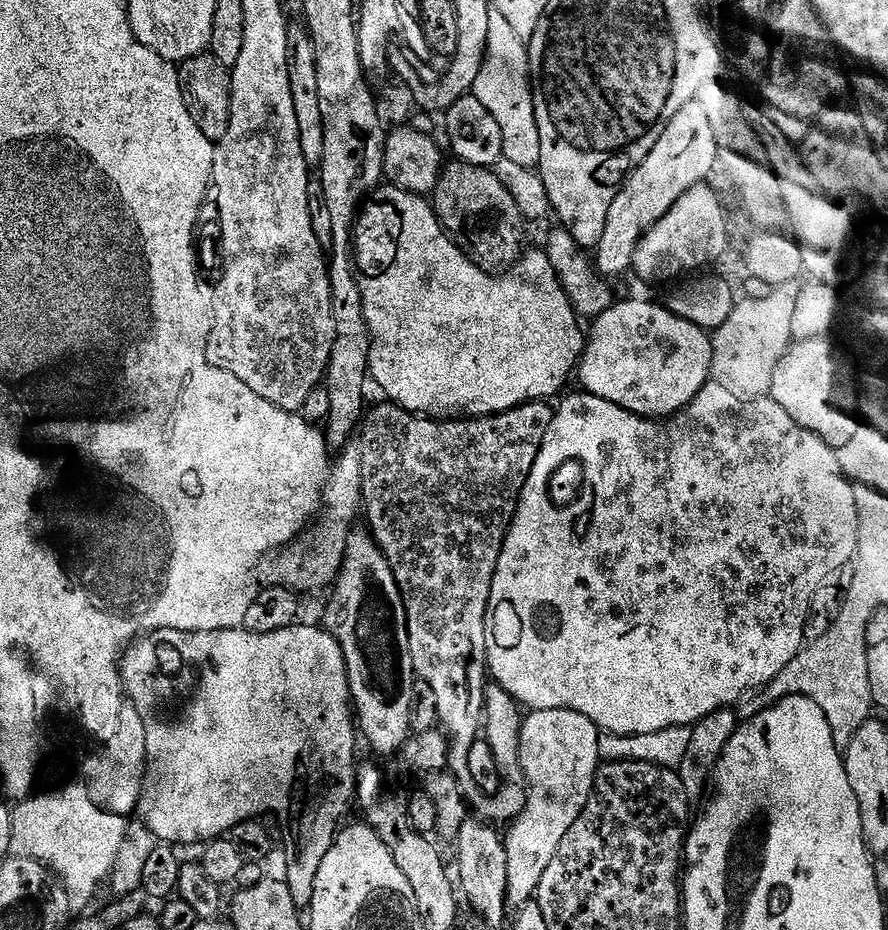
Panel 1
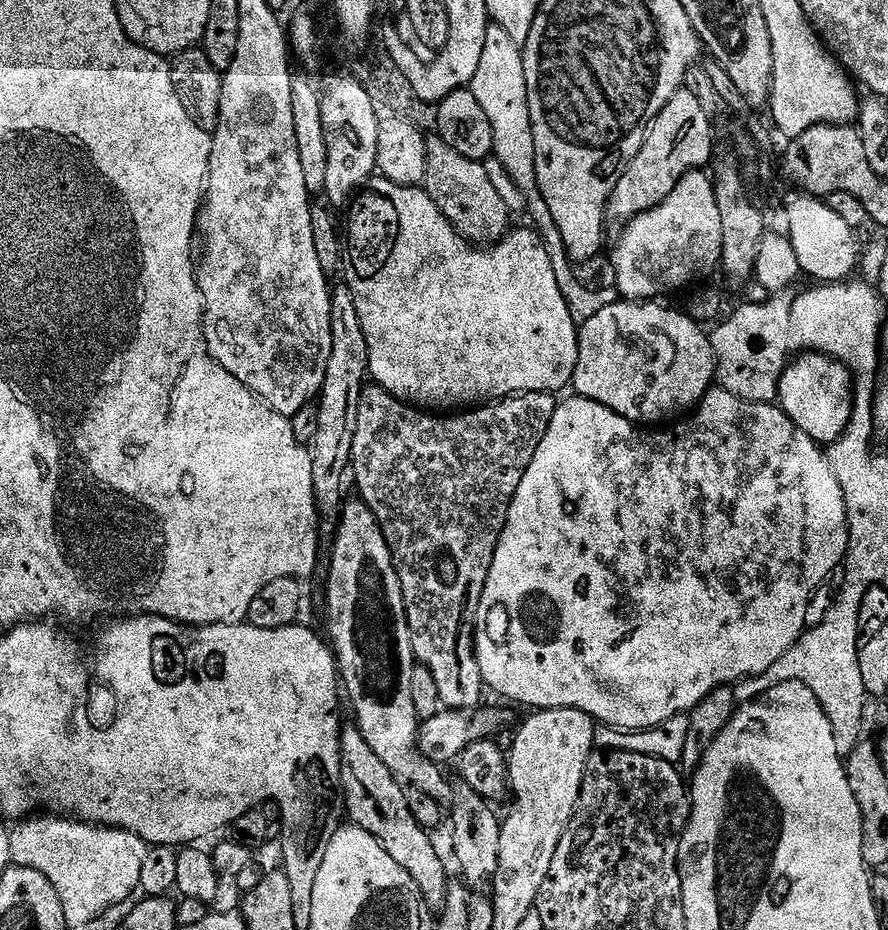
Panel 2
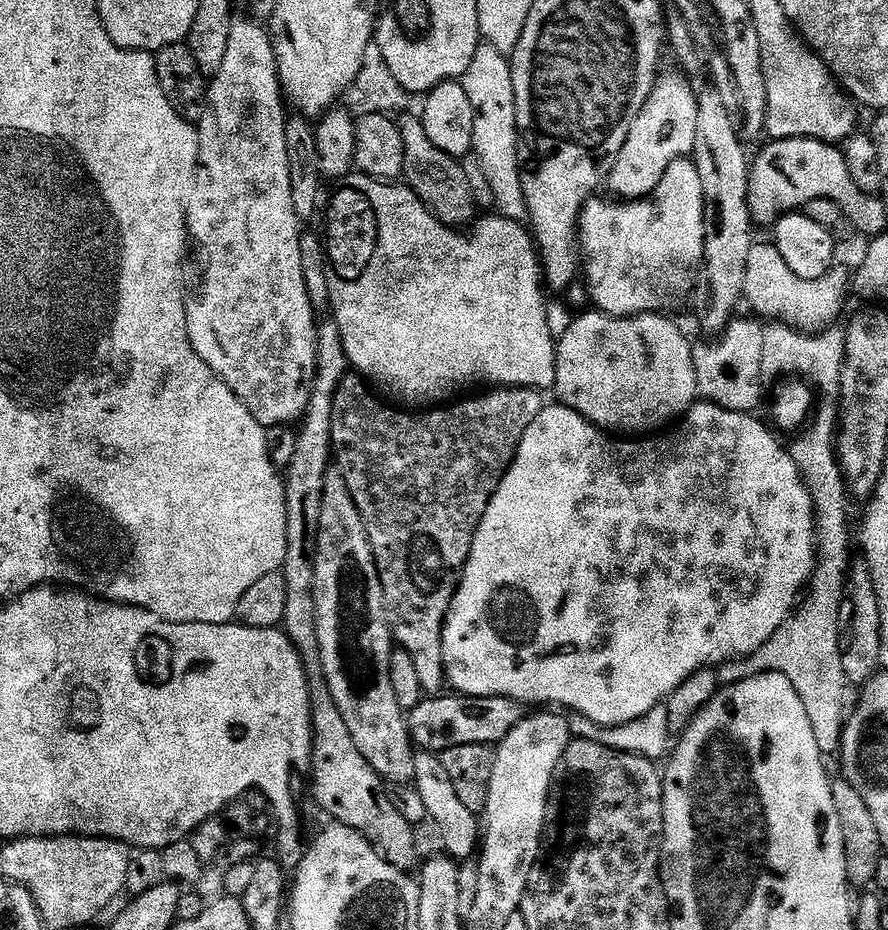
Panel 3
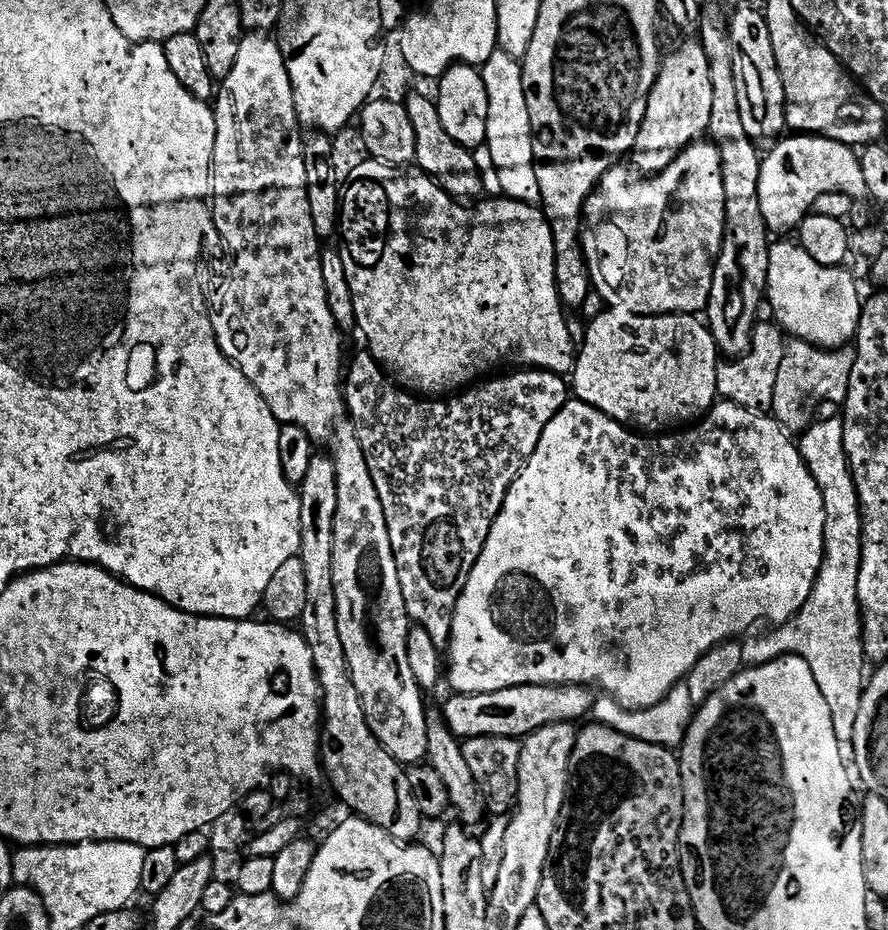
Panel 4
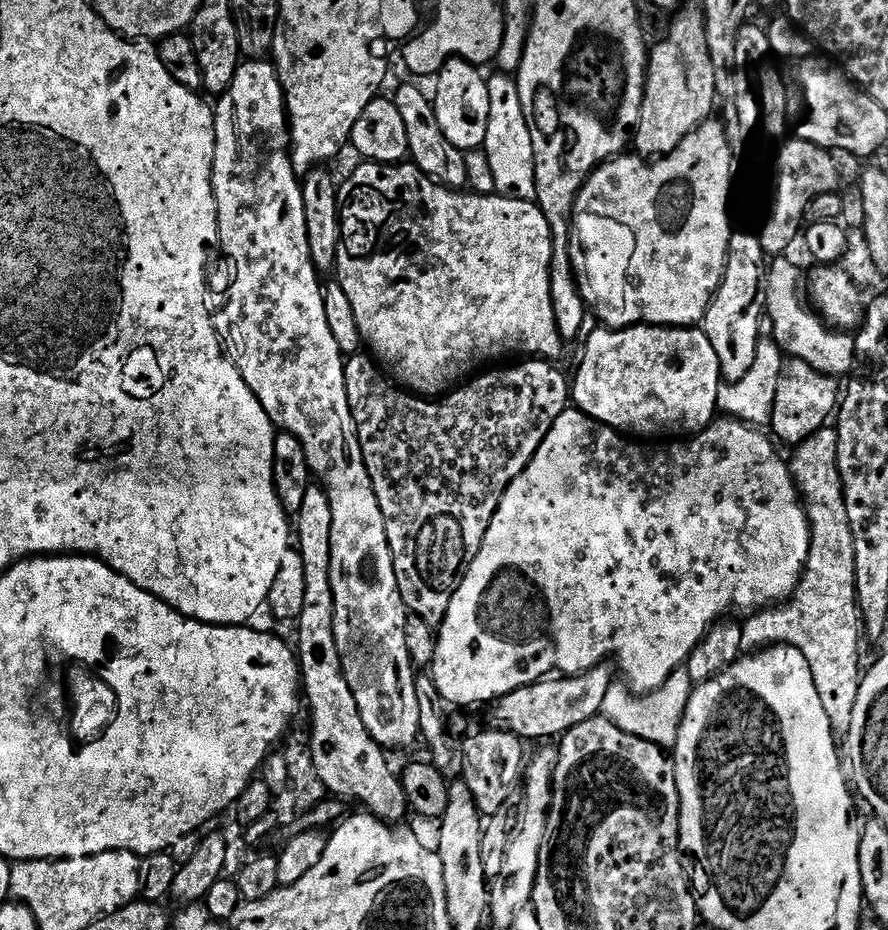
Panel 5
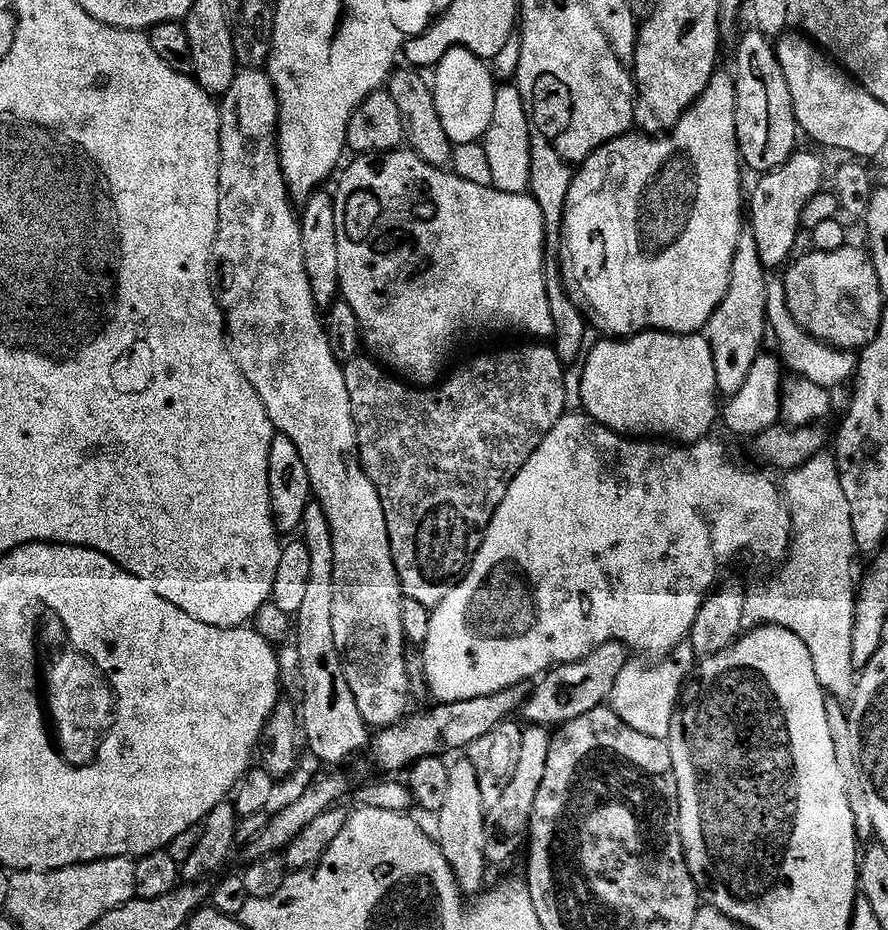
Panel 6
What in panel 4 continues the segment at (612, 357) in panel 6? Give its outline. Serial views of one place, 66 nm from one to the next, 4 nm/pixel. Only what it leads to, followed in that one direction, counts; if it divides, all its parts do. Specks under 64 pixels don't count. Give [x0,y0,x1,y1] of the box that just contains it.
[570,310,718,434]

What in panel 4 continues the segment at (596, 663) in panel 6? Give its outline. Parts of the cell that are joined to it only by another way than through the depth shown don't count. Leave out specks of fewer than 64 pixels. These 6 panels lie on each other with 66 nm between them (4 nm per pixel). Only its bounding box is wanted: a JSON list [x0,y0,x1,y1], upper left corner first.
[442,684,594,741]

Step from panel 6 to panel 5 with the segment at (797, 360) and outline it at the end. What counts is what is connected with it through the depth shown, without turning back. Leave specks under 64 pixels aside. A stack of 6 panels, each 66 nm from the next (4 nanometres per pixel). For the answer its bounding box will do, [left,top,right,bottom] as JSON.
[765,256,856,378]

